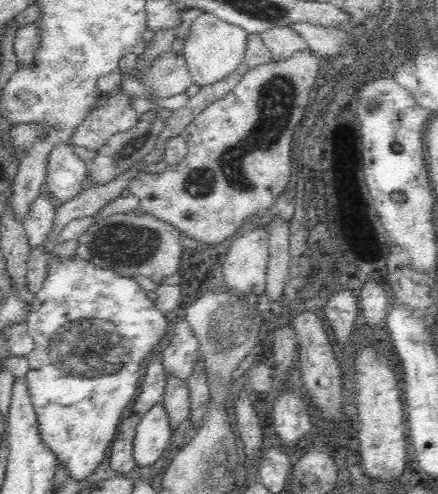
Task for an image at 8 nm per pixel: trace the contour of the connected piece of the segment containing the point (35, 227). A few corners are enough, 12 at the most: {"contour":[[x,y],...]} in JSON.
{"contour":[[37,199],[22,221],[32,249],[47,239],[56,207]]}

